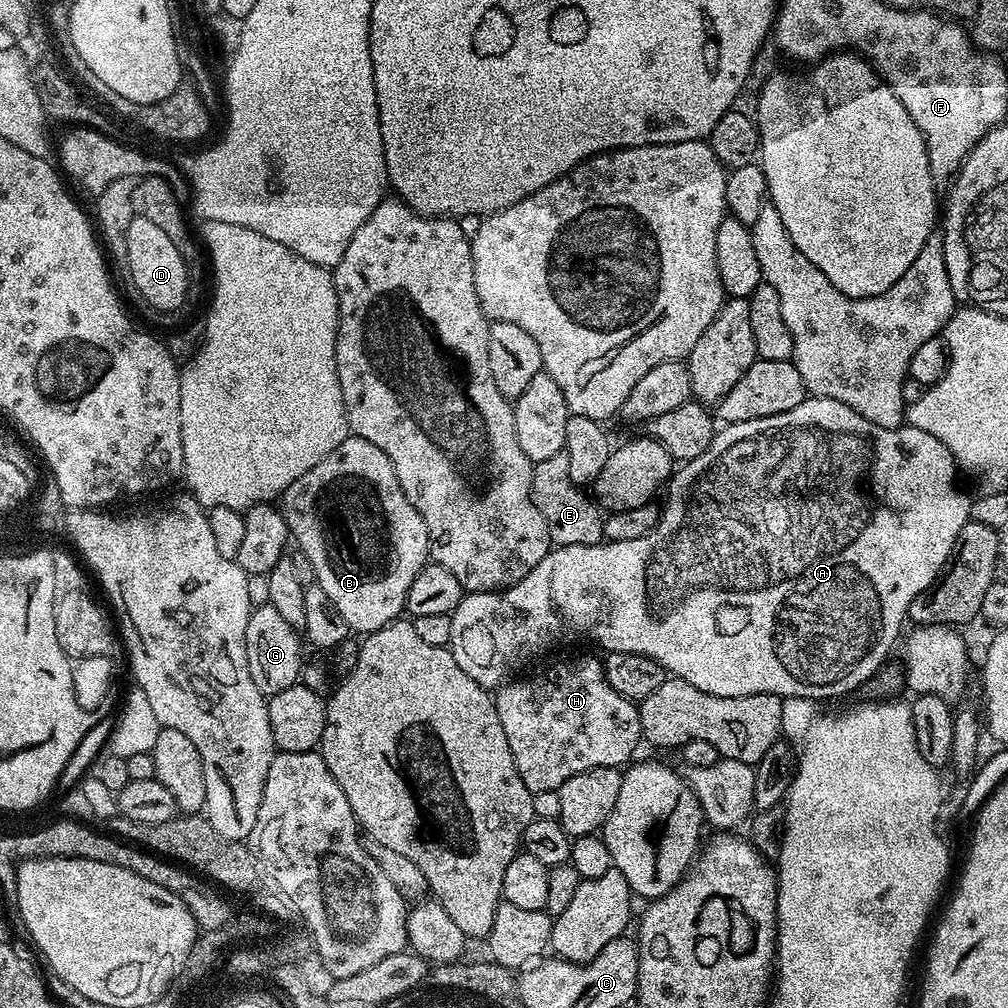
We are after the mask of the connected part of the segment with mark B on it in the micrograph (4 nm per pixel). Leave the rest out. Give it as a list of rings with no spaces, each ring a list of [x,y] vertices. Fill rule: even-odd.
[[[349,434],[342,446],[330,450],[318,466],[306,470],[298,482],[284,491],[278,507],[295,547],[310,558],[316,583],[326,590],[326,595],[330,597],[330,602],[334,602],[342,618],[346,618],[348,629],[353,633],[367,634],[401,619],[406,594],[410,592],[414,578],[418,578],[430,560],[428,531],[426,522],[422,522],[422,514],[418,514],[410,498],[406,498],[390,458],[386,458],[374,442],[366,442],[366,438]]]

